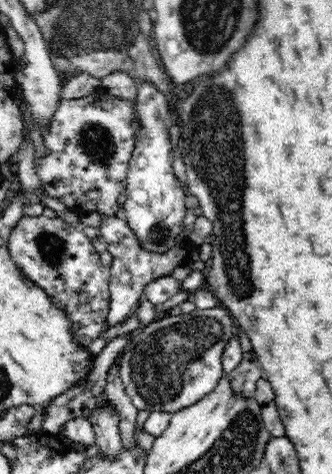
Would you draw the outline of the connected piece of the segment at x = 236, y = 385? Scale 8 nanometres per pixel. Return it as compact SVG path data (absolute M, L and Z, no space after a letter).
M252 349L243 351L240 364L226 374L234 393L244 395L245 398L255 398L256 382L265 378L264 369L256 358Z

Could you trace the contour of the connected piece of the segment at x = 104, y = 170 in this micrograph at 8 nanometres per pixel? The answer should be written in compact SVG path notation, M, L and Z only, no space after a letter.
M102 88L94 94L78 99L62 99L52 116L52 120L42 128L41 136L46 145L46 156L34 160L34 169L38 174L45 194L59 198L68 210L80 216L106 214L121 215L122 206L118 205L118 196L125 190L127 168L135 145L135 134L140 128L135 103L111 95Z

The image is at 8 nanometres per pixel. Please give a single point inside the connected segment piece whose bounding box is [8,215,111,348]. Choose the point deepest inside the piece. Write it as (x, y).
(53, 254)

